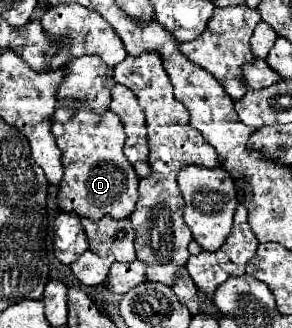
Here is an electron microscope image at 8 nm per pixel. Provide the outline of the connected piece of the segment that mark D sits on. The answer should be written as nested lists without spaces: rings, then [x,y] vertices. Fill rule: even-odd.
[[[58,108],[56,118],[58,120],[52,120],[52,134],[56,138],[58,148],[62,150],[62,166],[64,166],[64,176],[58,184],[60,208],[64,212],[76,212],[78,216],[84,216],[92,222],[104,216],[110,216],[114,220],[128,218],[138,202],[138,176],[122,152],[126,136],[118,116],[110,110],[98,116],[94,112],[86,112],[84,108]]]

